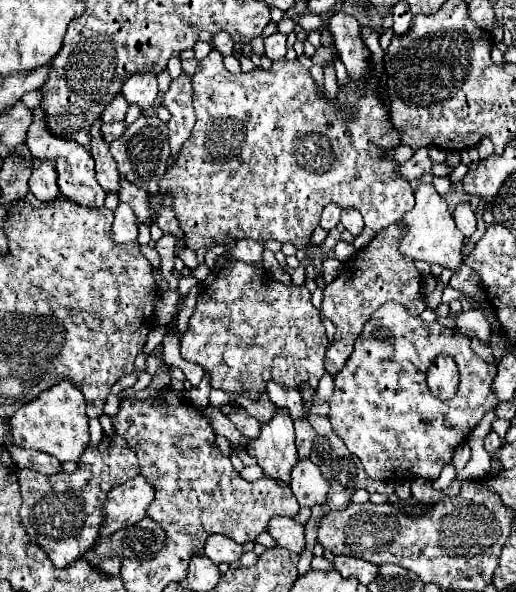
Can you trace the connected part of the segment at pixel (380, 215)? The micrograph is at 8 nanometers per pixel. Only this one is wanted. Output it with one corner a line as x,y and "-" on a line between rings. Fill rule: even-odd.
362,28
362,32
364,44
368,44
370,50
370,76
362,81
362,88
357,89
352,88
352,80
348,80
346,92
340,90
334,102
316,92
308,68
298,60
278,60
272,64
272,70
256,68
252,74
230,74
224,68
218,50
212,50
198,62
196,74
192,76
196,124
190,138
184,142
176,164
172,164
160,180
160,188
172,190
174,212
190,250
196,252
200,248
224,246
226,240
238,242
242,238
292,242
296,248
308,248
312,232
320,224
320,212
330,202
358,210
370,230
388,228
390,224
400,222
404,212
412,210
414,194
410,184
396,176
398,164
380,158
380,152
400,144
400,134
396,130
388,132
388,128
394,126
389,106
380,96
381,79
385,78
384,50
378,42
380,36
372,28

